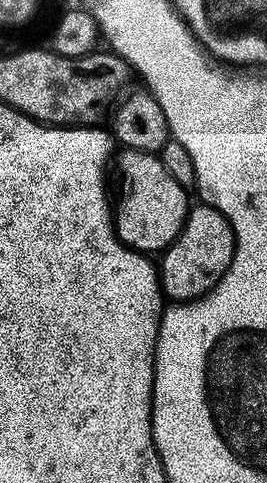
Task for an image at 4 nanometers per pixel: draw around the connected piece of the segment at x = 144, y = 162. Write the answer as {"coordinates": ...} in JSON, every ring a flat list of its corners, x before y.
{"coordinates":[[124,149,121,154,120,177,124,180,124,190,120,193,120,202,114,205,116,235,122,244,139,253,163,254,184,230,184,221,190,212,189,190,181,187,178,179,166,171,157,154,143,153,137,149]]}

